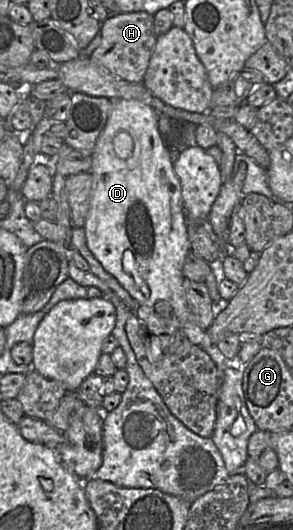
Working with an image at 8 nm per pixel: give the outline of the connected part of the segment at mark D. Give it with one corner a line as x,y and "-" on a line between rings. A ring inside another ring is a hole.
113,100
113,107
91,155
90,172
93,183
90,207
84,224
86,243
103,268
117,279
140,306
154,308
158,301
168,302
185,338
207,353
208,348
217,344
213,344
207,332
194,323
187,304
184,290
185,277
182,272
185,258
190,251
187,219
180,180
174,171
169,148
159,132
158,119
159,114
142,101
-
120,131
127,131
134,142
133,152
127,159
119,158
113,147
113,138

